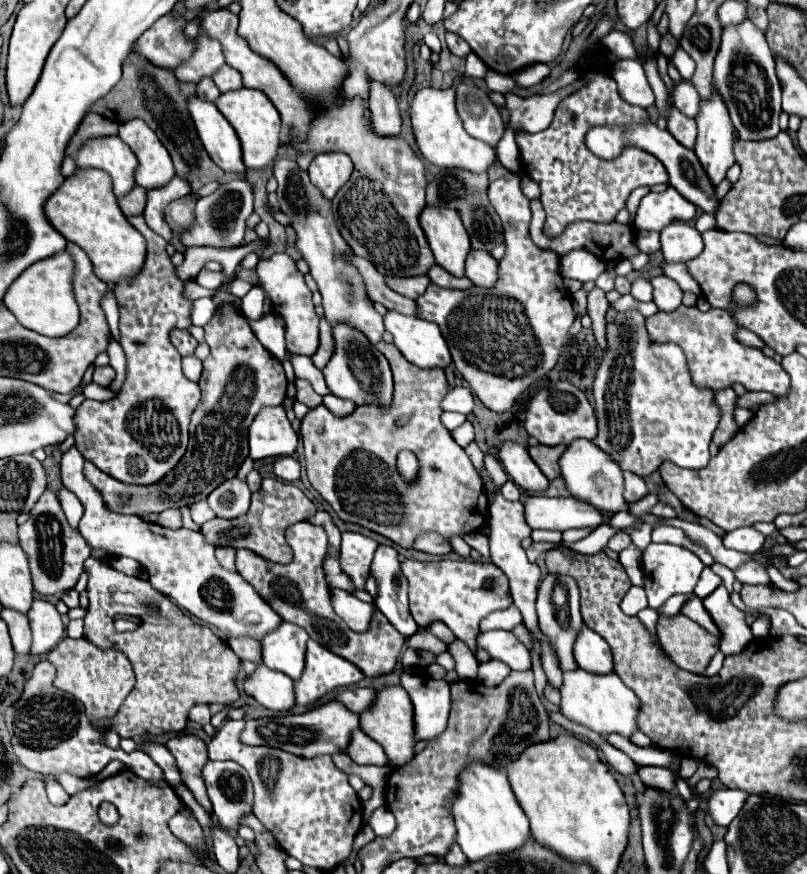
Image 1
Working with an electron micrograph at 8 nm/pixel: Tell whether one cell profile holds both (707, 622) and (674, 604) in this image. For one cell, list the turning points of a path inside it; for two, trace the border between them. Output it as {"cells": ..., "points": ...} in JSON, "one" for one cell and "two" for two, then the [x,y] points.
{"cells":"two","points":[[680,613],[680,608],[682,608],[682,606],[686,603],[686,600],[695,597]]}

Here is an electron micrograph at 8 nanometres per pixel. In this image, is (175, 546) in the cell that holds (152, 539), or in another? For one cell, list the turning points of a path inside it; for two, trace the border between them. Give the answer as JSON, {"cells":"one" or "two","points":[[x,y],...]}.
{"cells":"one","points":[[162,546]]}

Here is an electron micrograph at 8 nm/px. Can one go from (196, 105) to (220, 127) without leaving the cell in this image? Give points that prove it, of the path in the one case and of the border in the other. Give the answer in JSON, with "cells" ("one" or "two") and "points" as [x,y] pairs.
{"cells":"one","points":[[209,118]]}

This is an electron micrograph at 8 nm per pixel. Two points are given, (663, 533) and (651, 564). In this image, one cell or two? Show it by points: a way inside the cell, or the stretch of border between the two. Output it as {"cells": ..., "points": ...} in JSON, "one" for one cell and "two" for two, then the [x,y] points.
{"cells":"two","points":[[652,542],[670,543],[687,548],[700,558],[705,567]]}

